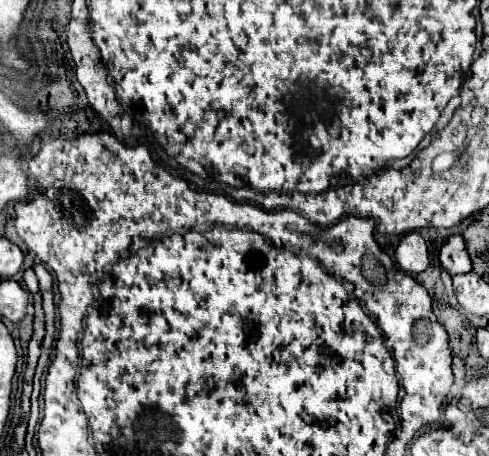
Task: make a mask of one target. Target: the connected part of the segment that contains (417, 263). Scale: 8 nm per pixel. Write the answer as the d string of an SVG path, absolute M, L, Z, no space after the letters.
M409 233L401 239L395 249L395 263L409 275L417 275L429 267L427 245L419 233Z

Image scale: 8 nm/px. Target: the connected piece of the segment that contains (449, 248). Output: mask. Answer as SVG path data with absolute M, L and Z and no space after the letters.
M453 235L453 237L447 239L447 243L441 247L439 259L441 259L441 267L451 277L471 271L471 259L467 255L467 249L465 249L461 235Z

